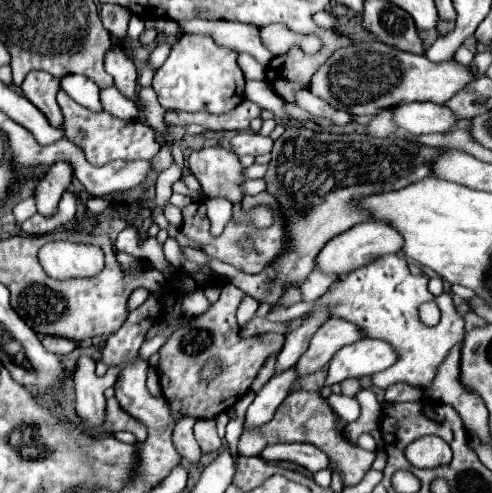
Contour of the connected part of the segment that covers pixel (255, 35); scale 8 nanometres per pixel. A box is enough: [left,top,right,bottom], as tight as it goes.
[180,20,272,64]

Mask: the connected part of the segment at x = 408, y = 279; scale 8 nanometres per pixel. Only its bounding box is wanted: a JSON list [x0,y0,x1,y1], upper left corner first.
[314,254,464,388]

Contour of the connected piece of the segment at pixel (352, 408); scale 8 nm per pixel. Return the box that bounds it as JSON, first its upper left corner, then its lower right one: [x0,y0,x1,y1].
[327,394,361,423]

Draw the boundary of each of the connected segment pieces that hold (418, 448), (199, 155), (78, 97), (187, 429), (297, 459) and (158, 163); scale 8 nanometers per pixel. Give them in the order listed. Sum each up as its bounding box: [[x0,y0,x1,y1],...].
[[404,436,452,468],[188,148,244,222],[60,74,102,110],[172,417,202,463],[262,442,328,472],[150,141,173,174]]

